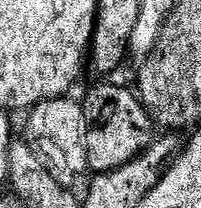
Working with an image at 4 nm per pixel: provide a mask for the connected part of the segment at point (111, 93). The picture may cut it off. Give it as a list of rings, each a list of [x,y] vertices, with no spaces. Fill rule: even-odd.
[[[102,87],[88,103],[88,161],[94,173],[115,171],[125,163],[137,159],[151,143],[155,142],[156,124],[142,104],[141,98],[126,87]]]

